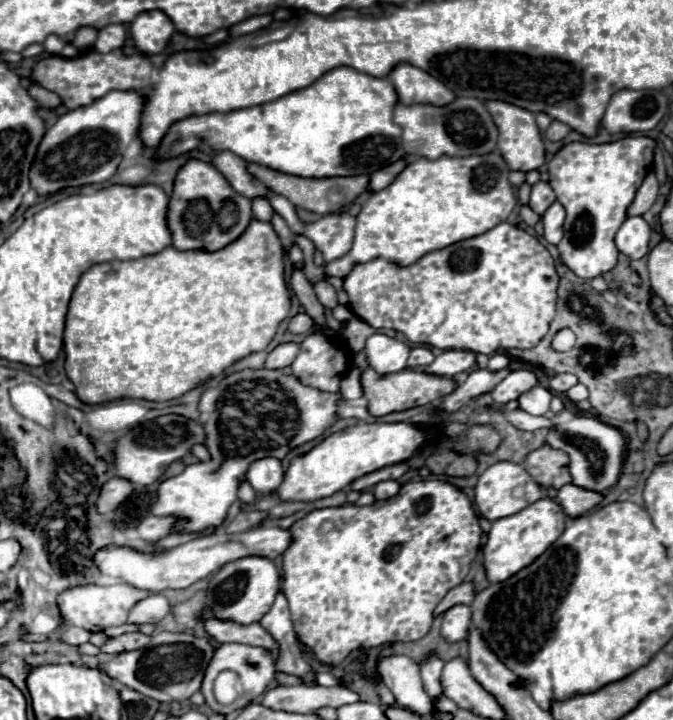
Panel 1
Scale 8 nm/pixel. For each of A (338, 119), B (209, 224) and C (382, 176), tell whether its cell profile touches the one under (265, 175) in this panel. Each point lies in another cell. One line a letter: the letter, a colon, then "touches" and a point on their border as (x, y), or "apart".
A: touches (304, 176)
B: apart
C: touches (369, 183)

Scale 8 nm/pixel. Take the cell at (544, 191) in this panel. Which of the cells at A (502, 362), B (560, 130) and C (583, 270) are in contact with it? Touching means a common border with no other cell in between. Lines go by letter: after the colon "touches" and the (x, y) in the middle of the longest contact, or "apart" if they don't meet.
A: apart
B: apart
C: touches (553, 190)

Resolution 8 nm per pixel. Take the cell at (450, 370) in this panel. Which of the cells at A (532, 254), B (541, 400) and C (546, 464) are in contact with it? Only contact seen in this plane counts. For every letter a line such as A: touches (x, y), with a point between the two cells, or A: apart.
A: touches (461, 349)
B: apart
C: apart

